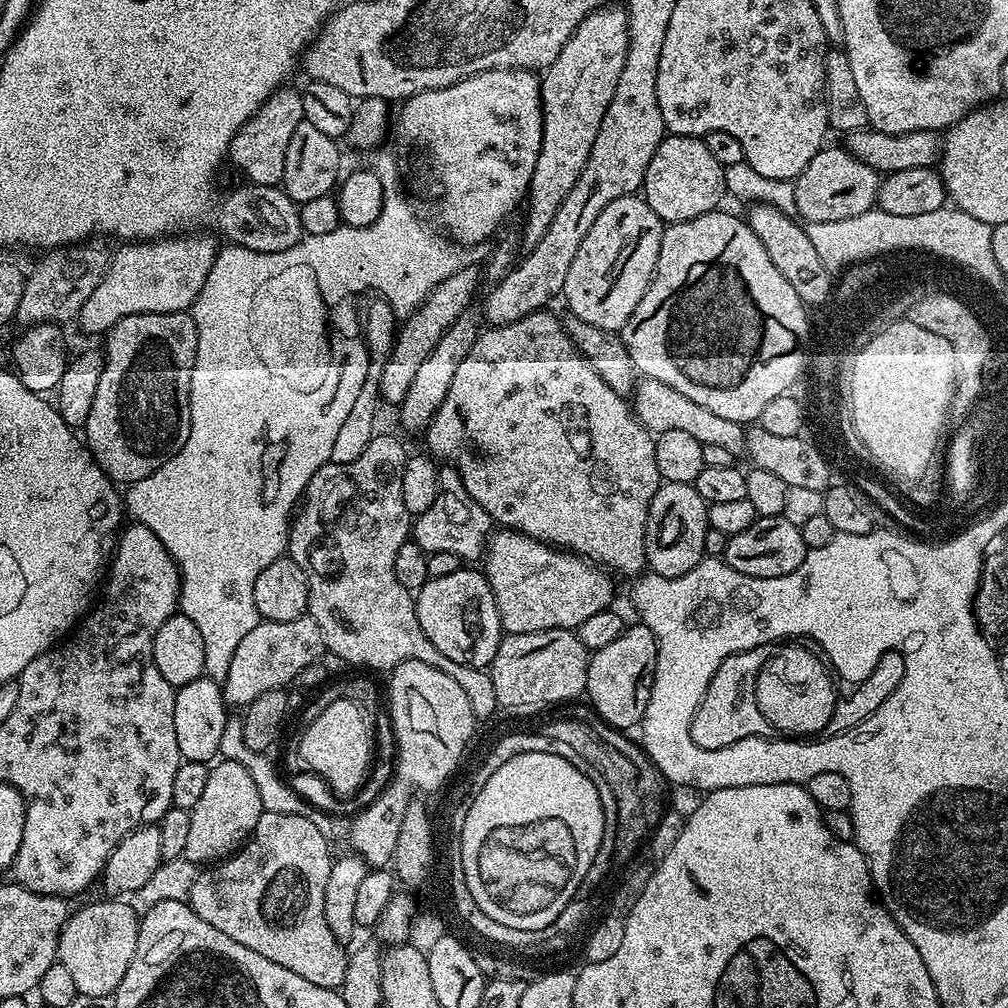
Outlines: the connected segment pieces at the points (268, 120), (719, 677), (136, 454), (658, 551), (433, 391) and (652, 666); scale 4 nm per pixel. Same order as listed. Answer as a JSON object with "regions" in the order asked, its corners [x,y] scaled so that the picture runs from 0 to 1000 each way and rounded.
{"regions":[[[[279,85],[260,101],[260,105],[234,130],[226,147],[225,158],[243,175],[247,184],[269,188],[269,183],[277,184],[284,169],[284,145],[298,123],[303,122],[300,97],[295,88]]],[[[757,639],[751,643],[745,643],[739,647],[728,649],[720,653],[712,661],[710,668],[704,673],[700,681],[700,688],[692,700],[692,704],[687,707],[685,714],[685,732],[688,732],[691,740],[696,740],[696,744],[716,744],[716,726],[738,726],[738,724],[748,724],[750,730],[765,731],[768,724],[758,724],[758,712],[752,705],[752,696],[749,695],[749,677],[753,671],[756,661],[768,648],[767,640]]],[[[146,310],[123,313],[107,326],[105,336],[101,375],[81,433],[108,476],[126,482],[153,470],[188,435],[188,379],[196,331],[187,310]]],[[[656,479],[649,490],[649,498],[645,498],[639,535],[639,554],[646,566],[661,573],[673,573],[688,565],[688,562],[699,555],[698,543],[703,526],[702,502],[696,490],[692,490],[689,480]]],[[[468,312],[456,313],[454,319],[450,319],[450,323],[446,323],[446,327],[442,327],[438,339],[435,339],[435,343],[431,343],[431,351],[427,351],[427,355],[423,355],[423,359],[419,359],[419,364],[416,365],[411,379],[407,379],[407,387],[403,387],[403,395],[395,403],[397,421],[403,428],[417,431],[424,426],[435,403],[438,403],[438,395],[442,395],[442,387],[446,387],[446,379],[450,379],[450,370],[454,367],[454,363],[458,363],[458,355],[462,355],[462,351],[466,351],[477,328],[477,322],[472,322]]],[[[631,617],[620,622],[609,637],[586,648],[583,657],[583,681],[581,694],[601,717],[612,724],[630,723],[639,711],[641,696],[645,696],[645,685],[651,667],[651,634],[640,619]]]]}

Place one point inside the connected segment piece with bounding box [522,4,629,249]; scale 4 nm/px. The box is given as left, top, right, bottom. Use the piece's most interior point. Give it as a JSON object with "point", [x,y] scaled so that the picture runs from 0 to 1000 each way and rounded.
{"point":[570,90]}

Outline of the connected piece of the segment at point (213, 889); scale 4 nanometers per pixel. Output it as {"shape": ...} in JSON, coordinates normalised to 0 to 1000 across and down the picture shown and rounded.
{"shape":[[[263,805],[239,844],[213,859],[203,860],[195,868],[186,896],[196,911],[208,915],[212,923],[220,923],[224,931],[240,935],[244,942],[252,942],[252,946],[260,946],[260,950],[268,950],[268,954],[292,962],[292,966],[304,970],[304,974],[312,974],[312,978],[336,982],[339,970],[343,970],[346,945],[341,944],[342,938],[334,933],[327,919],[323,919],[323,871],[327,871],[331,852],[325,837],[326,830],[318,827],[304,812]]]}

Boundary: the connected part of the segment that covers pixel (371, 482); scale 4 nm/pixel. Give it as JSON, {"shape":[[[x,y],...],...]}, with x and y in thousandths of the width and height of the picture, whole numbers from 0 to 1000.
{"shape":[[[373,431],[363,442],[363,446],[359,447],[359,450],[356,450],[351,458],[343,458],[342,461],[333,461],[328,458],[321,460],[312,470],[312,474],[308,474],[306,485],[303,486],[300,493],[300,499],[286,525],[285,551],[289,552],[292,558],[296,558],[296,562],[300,562],[300,569],[304,569],[304,577],[306,578],[305,610],[310,611],[312,617],[315,617],[315,625],[321,634],[322,644],[335,649],[335,653],[339,653],[342,660],[345,661],[358,659],[361,663],[388,665],[404,655],[418,655],[423,657],[423,661],[431,661],[431,665],[439,665],[439,663],[444,663],[444,658],[448,656],[438,649],[435,641],[431,641],[431,637],[427,637],[427,633],[423,633],[423,629],[415,617],[410,588],[406,587],[403,581],[399,581],[399,577],[395,577],[395,573],[391,573],[391,554],[395,551],[395,542],[399,542],[406,536],[407,529],[411,524],[411,514],[403,506],[403,498],[399,498],[399,466],[405,454],[406,449],[401,448],[401,440],[395,434]]]}

